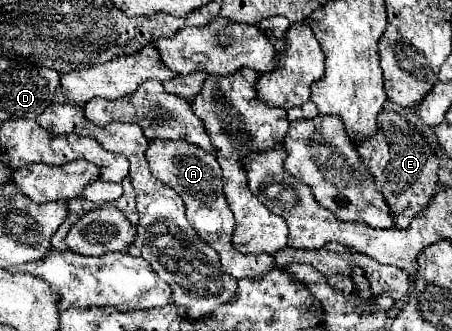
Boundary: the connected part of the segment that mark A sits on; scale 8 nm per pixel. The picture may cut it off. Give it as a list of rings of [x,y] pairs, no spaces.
[[[149,141],[149,149],[145,151],[151,173],[171,189],[179,193],[187,207],[187,219],[195,227],[197,235],[211,245],[219,257],[225,271],[235,277],[259,277],[259,273],[267,273],[271,269],[273,255],[245,255],[233,247],[231,235],[235,231],[235,217],[223,193],[223,173],[213,153],[203,153],[203,149],[195,149],[195,145],[187,145],[187,141]]]

